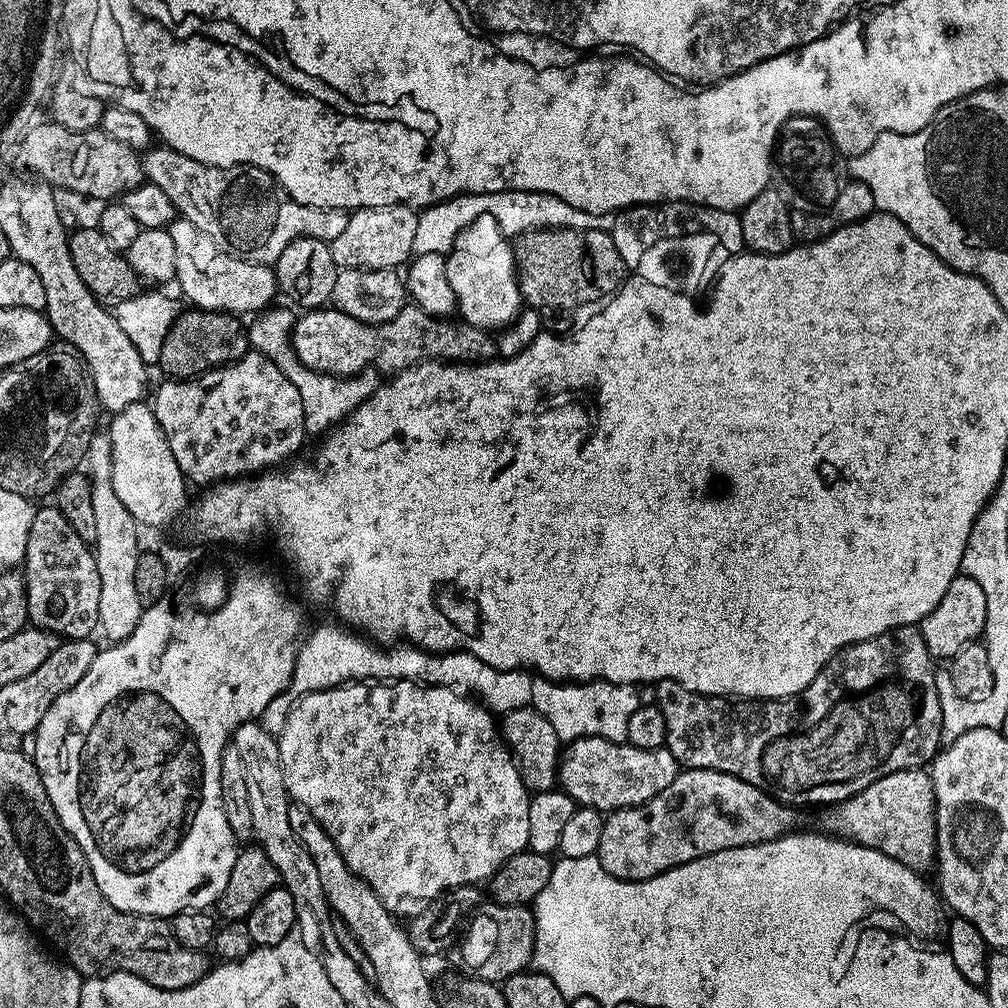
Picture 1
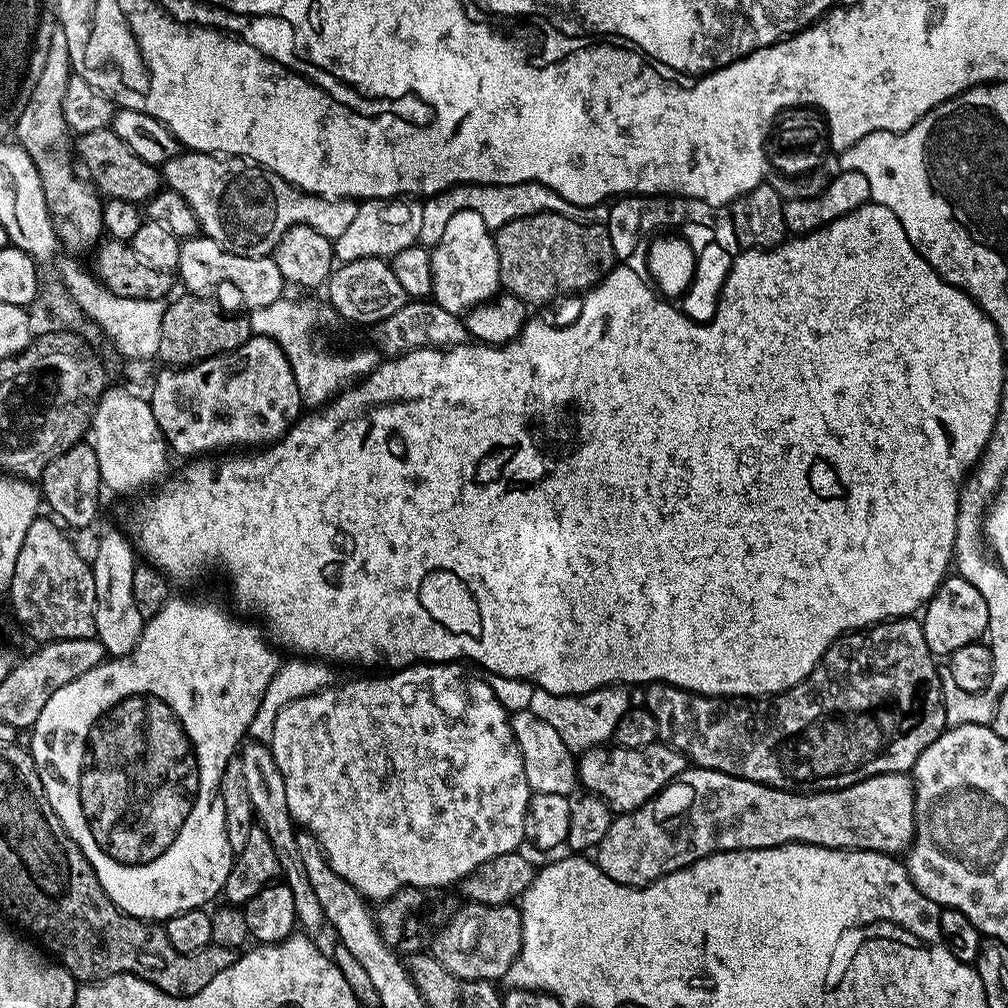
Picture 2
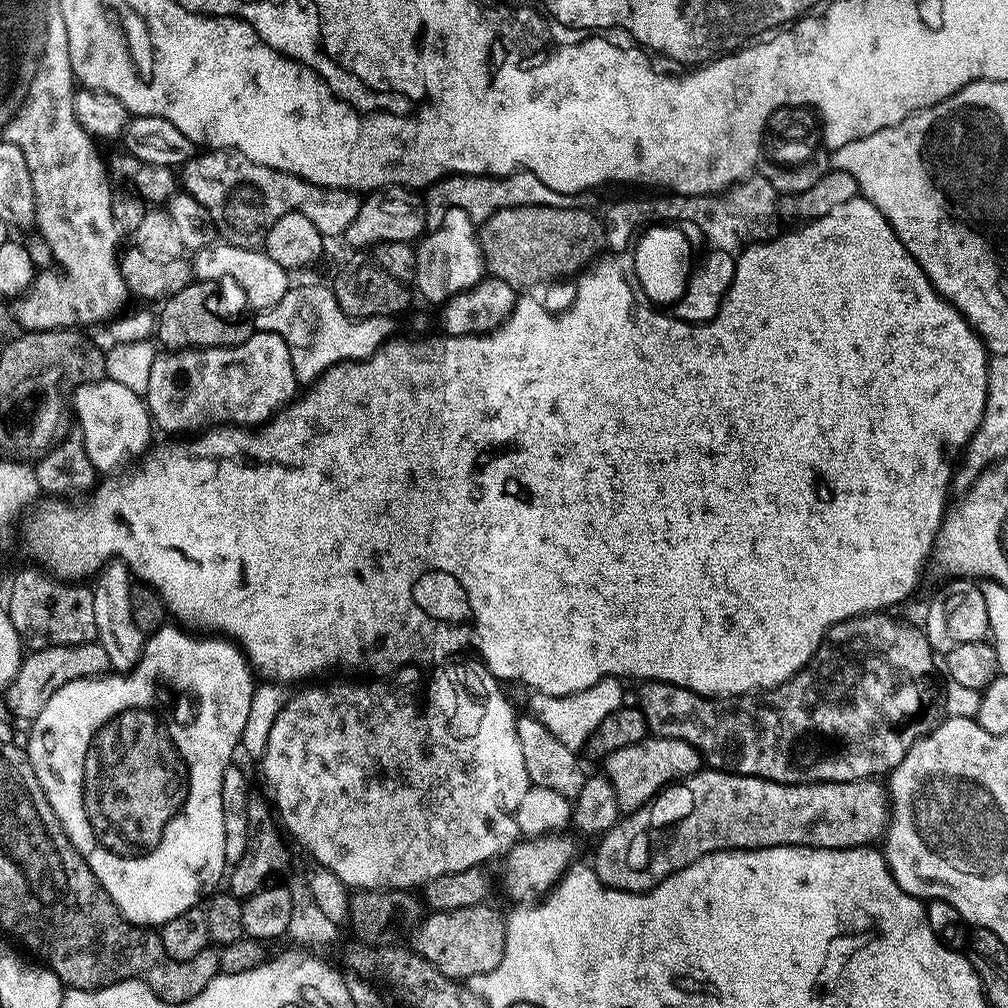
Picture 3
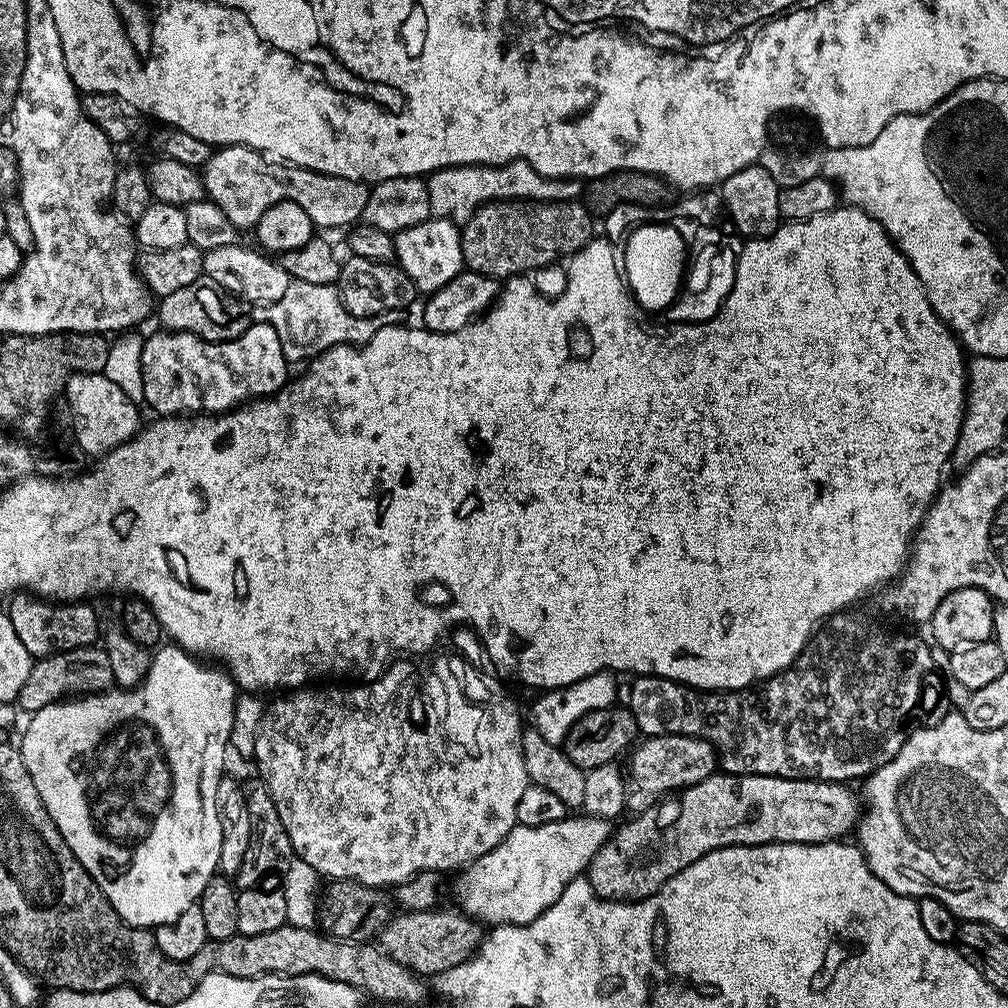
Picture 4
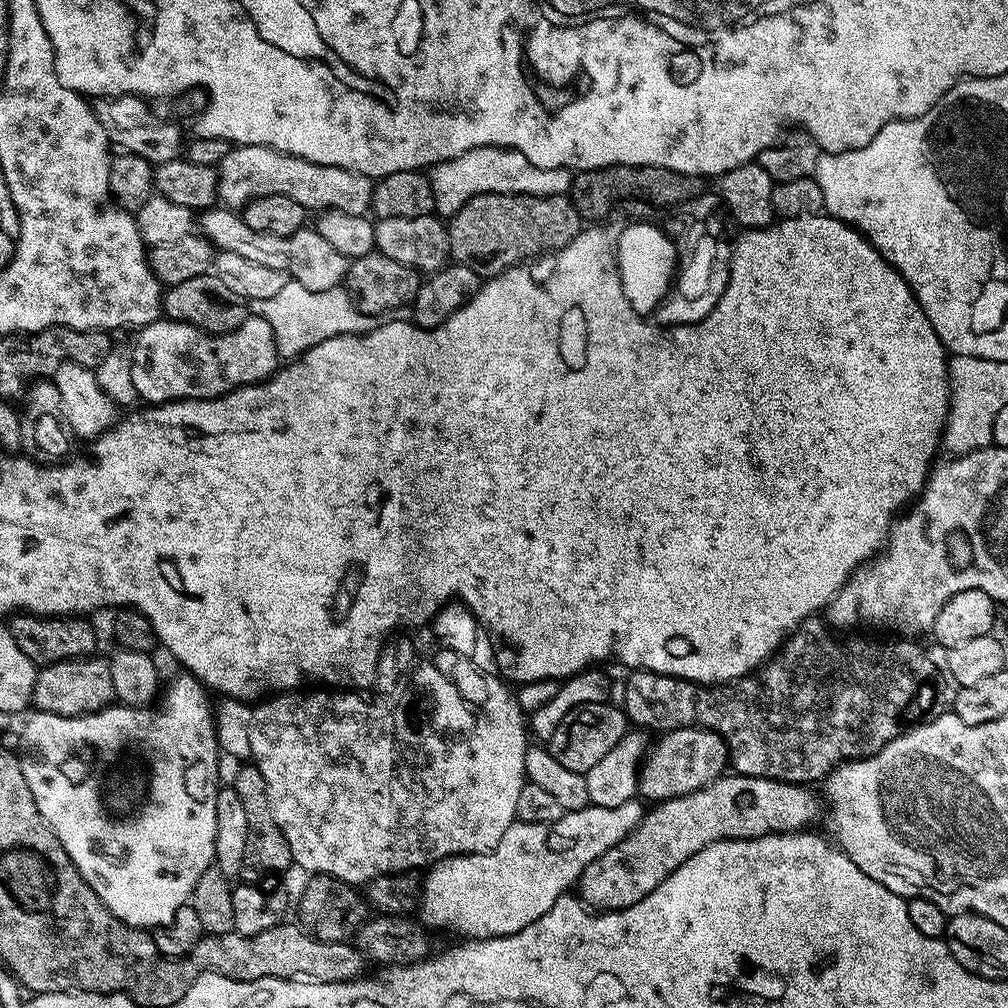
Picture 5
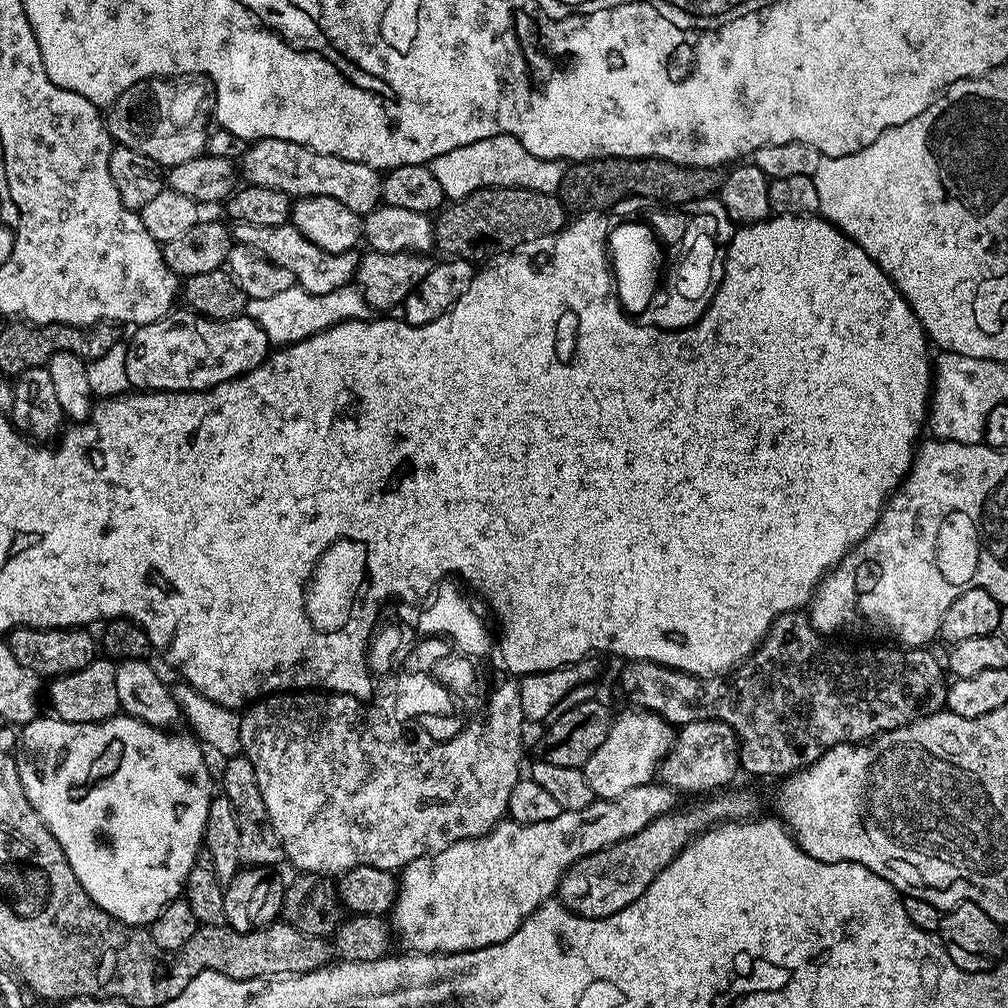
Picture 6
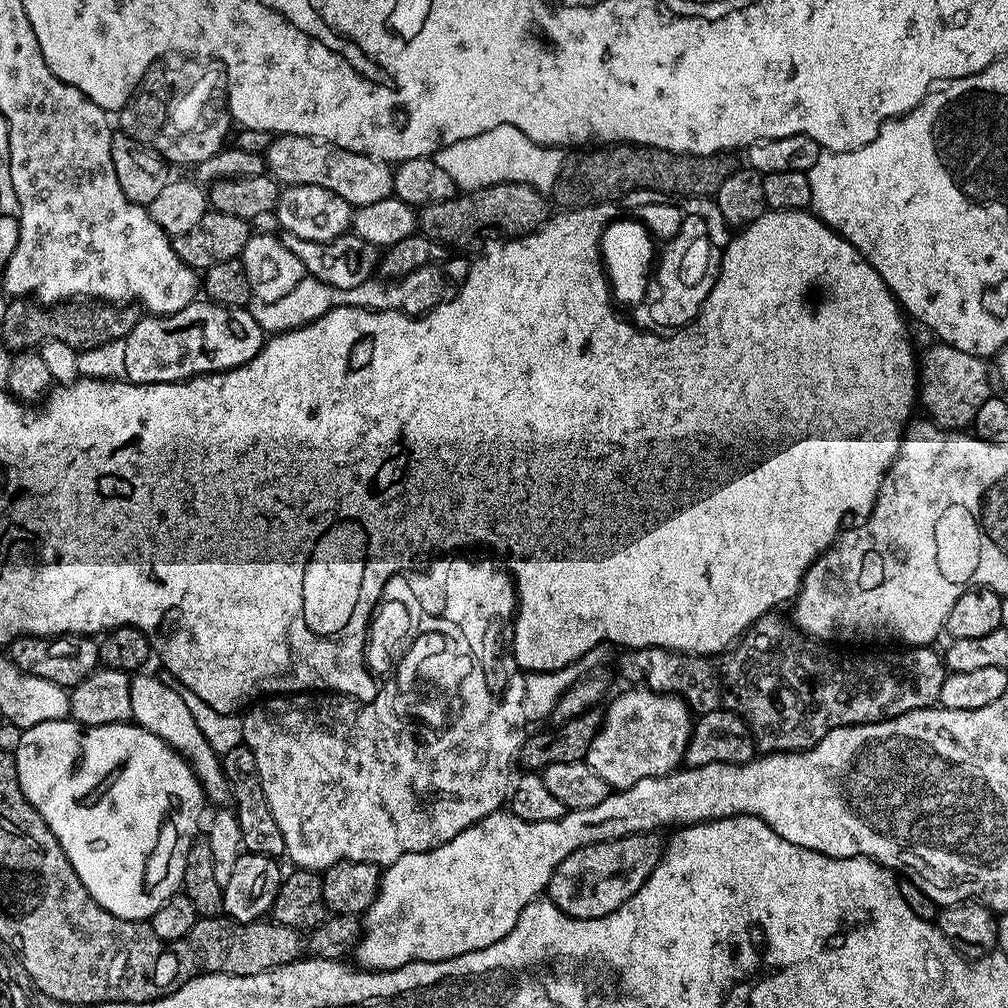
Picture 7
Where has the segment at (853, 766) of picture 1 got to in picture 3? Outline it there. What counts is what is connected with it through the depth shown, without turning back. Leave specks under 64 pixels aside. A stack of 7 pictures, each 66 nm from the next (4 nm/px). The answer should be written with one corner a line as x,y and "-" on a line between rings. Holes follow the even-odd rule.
884,610
868,612
865,616
852,616
848,620
835,624
829,632
824,634
824,640
818,646
816,653
812,655
812,661
801,672
794,674
776,688
766,688
759,692
731,698
709,698
701,696
699,692
692,692
689,688
679,688
677,684
667,684
665,680
650,680
639,685
638,707
640,713
646,718
651,735
678,738
682,742
690,742
690,746
699,750
703,763
709,769
717,772
734,772
738,776
757,776
779,784
818,784
821,780
850,782
851,780
880,778
891,773
893,768
897,768
902,762
902,758
906,758
910,748
927,732
931,732
942,719
939,684
941,681
935,670
936,660
937,657
919,623
907,624
904,620
895,620
892,614

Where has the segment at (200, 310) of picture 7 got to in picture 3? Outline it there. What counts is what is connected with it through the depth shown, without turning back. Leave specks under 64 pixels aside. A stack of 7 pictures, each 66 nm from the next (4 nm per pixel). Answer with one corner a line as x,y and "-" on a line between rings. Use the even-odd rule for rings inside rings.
256,330
240,345
227,348
157,351
146,403
159,431
199,434
217,426
259,426
293,403
296,388
296,371
284,339

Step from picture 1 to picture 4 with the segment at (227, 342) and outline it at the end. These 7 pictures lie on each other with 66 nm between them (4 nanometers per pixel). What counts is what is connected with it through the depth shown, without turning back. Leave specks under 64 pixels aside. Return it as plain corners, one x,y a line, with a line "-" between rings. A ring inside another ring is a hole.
201,276
189,286
161,297
156,306
159,327
170,332
192,333
204,341
230,341
240,337
252,323
251,317
246,311
239,310
241,301
222,289
221,284
215,277

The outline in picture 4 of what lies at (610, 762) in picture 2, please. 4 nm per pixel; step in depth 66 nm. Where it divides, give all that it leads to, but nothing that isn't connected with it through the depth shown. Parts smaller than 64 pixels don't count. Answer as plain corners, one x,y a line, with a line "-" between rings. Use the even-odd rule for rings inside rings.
650,736
641,739
631,749
627,760
624,794
627,807
632,807
631,811
636,814
645,812
669,794
679,793
710,778
718,768
711,739
699,736

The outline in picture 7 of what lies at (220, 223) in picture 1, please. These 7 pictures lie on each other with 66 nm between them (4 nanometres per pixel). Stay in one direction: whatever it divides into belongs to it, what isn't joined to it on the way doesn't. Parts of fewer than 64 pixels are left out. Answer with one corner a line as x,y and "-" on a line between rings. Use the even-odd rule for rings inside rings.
276,134
273,135
263,158
267,175
277,184
323,186
326,190
334,190
338,198
346,198
346,202
351,204
353,209
370,206
370,202
382,202
393,195
393,169
385,161
342,150
333,144
324,143
323,140
312,140
308,136

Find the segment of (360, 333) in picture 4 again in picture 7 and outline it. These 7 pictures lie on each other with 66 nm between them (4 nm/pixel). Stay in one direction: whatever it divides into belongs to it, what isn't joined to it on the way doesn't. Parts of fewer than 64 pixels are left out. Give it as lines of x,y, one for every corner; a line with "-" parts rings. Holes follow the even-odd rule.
305,278
302,282
298,282
298,286
294,286
294,290
290,290
290,294
285,294
274,302
253,299
247,305
247,310
265,334
279,334
306,326
310,322
322,318
322,314
326,314
331,308
354,306
355,308
370,308
377,312
396,310
400,307
401,295
398,283
389,282
384,278
373,278
362,286
354,286
350,290
323,284
315,278

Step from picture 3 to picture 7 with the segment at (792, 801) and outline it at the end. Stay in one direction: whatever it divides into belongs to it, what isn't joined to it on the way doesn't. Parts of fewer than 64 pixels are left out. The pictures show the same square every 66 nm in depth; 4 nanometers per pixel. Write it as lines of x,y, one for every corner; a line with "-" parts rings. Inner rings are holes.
639,832
617,840
582,846
556,867
546,889
547,899
576,920
602,918
618,910
654,874
665,845
656,832

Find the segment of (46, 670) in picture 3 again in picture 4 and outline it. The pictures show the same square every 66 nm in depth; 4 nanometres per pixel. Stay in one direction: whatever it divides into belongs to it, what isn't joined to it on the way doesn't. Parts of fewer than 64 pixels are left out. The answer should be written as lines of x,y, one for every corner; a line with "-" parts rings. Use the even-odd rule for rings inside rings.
103,647
79,648
37,659
30,676
26,678
26,684
22,686
18,704
21,709
25,708
25,713
31,714
77,694
109,691
113,684
114,670
110,670
110,658
106,658

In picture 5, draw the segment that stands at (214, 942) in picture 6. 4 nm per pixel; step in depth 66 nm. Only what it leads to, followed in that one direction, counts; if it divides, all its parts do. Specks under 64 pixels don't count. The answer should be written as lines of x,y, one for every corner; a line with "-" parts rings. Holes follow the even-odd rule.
285,922
274,926
270,930
262,930
253,936
241,936
235,930
229,932
230,937
232,937
230,943
232,952
228,952
228,964
232,964
232,976
236,980
260,980
262,976
269,974
282,974
285,978
290,978
294,974
314,974
314,978
322,982
342,982
343,980
354,980
365,975
364,964
366,965
366,957
356,947
355,943
326,942
312,935
299,923
296,924

